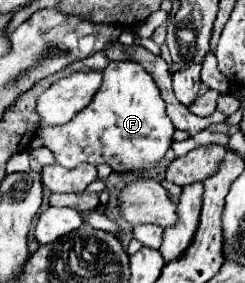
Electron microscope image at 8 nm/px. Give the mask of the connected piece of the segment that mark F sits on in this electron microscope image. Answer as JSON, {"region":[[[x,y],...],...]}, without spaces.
{"region":[[[111,61],[103,69],[101,89],[85,111],[65,125],[43,127],[39,137],[55,155],[55,161],[67,169],[73,169],[79,163],[109,163],[113,171],[147,173],[171,147],[173,131],[175,127],[165,115],[165,101],[161,99],[153,77],[135,61]]]}

